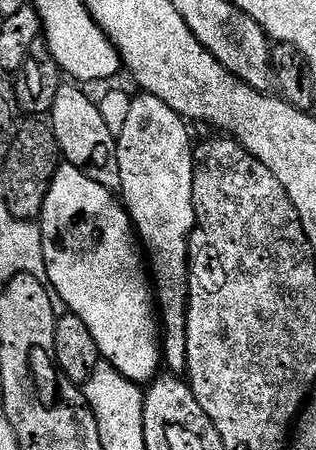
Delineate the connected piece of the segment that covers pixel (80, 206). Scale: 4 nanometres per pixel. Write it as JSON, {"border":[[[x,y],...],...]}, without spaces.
{"border":[[[69,164],[59,165],[42,205],[40,227],[47,266],[46,282],[57,301],[61,305],[63,302],[69,313],[84,320],[88,332],[92,332],[92,340],[96,340],[99,355],[110,362],[116,372],[139,384],[153,382],[159,377],[164,362],[160,349],[160,318],[156,313],[152,279],[136,237],[134,223],[115,191],[96,184],[96,180],[88,180],[80,168]]]}

